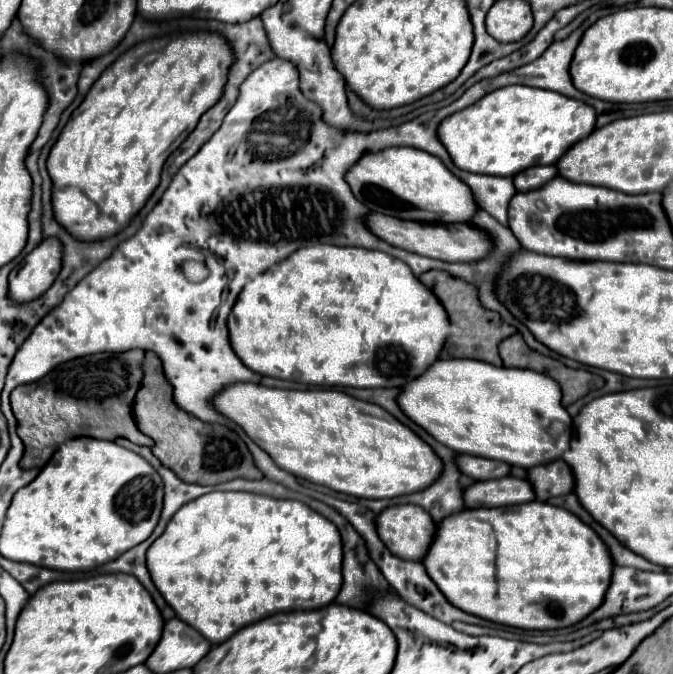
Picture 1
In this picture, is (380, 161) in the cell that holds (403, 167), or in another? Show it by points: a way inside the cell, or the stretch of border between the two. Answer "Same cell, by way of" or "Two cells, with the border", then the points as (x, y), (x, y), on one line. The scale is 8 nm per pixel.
Same cell, by way of (389, 166)

